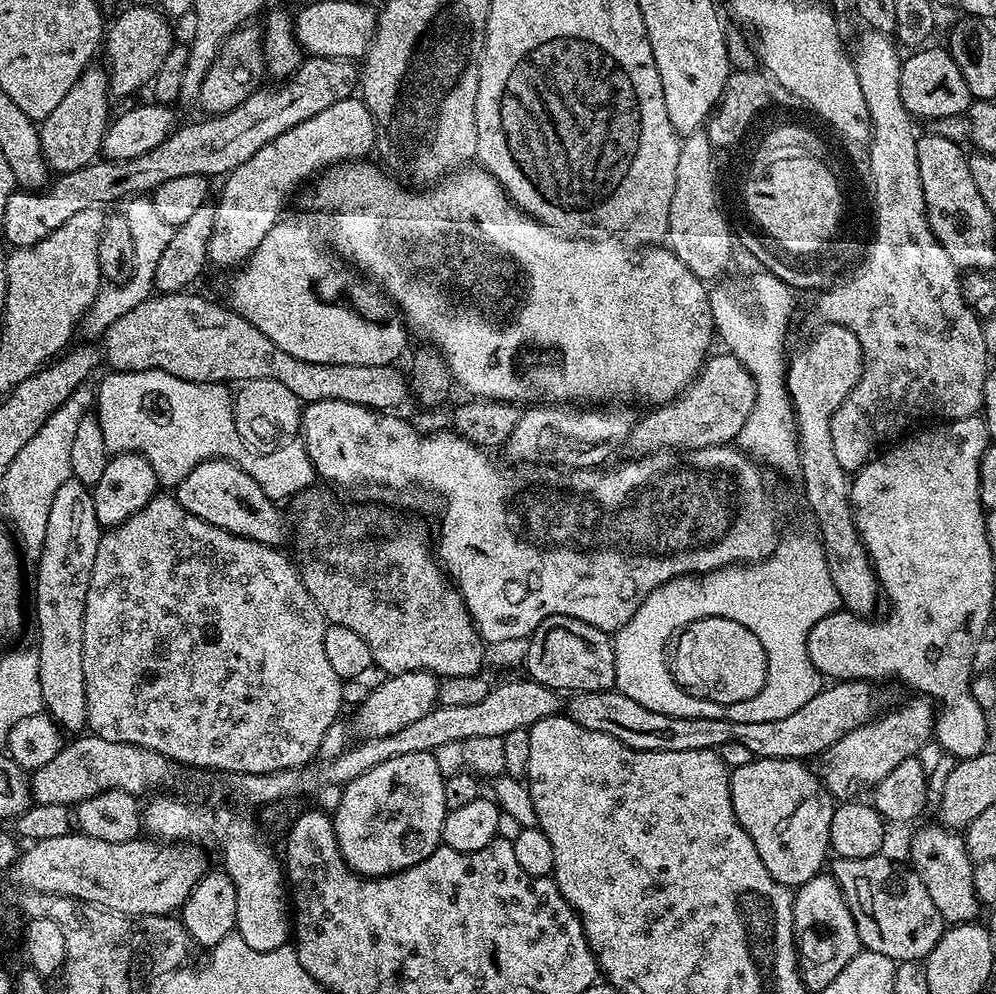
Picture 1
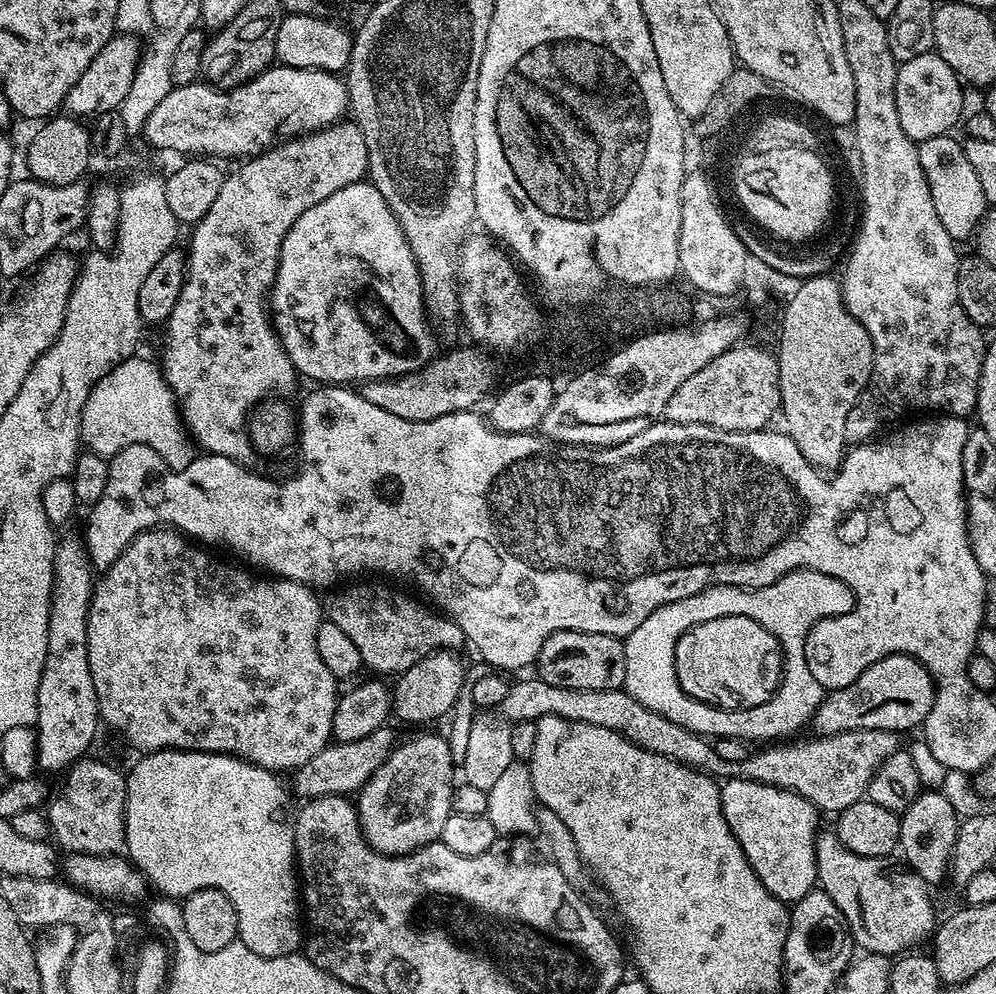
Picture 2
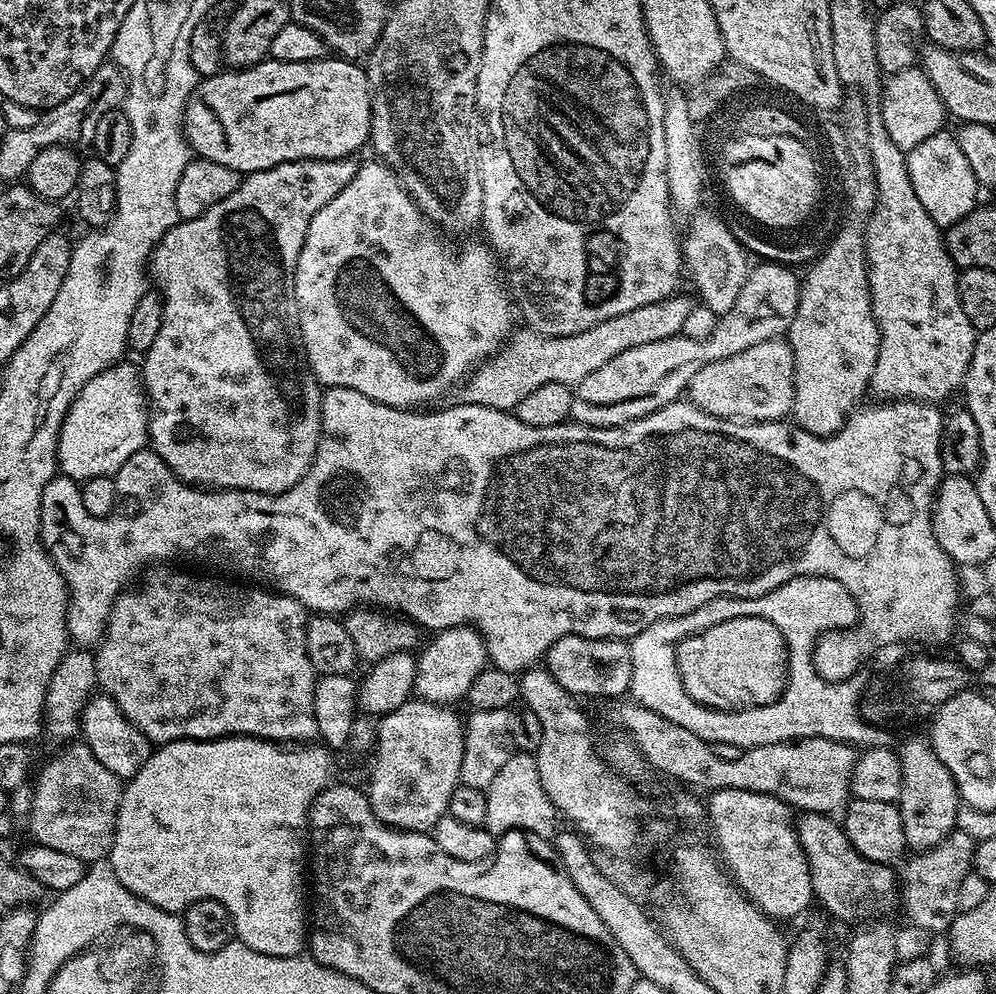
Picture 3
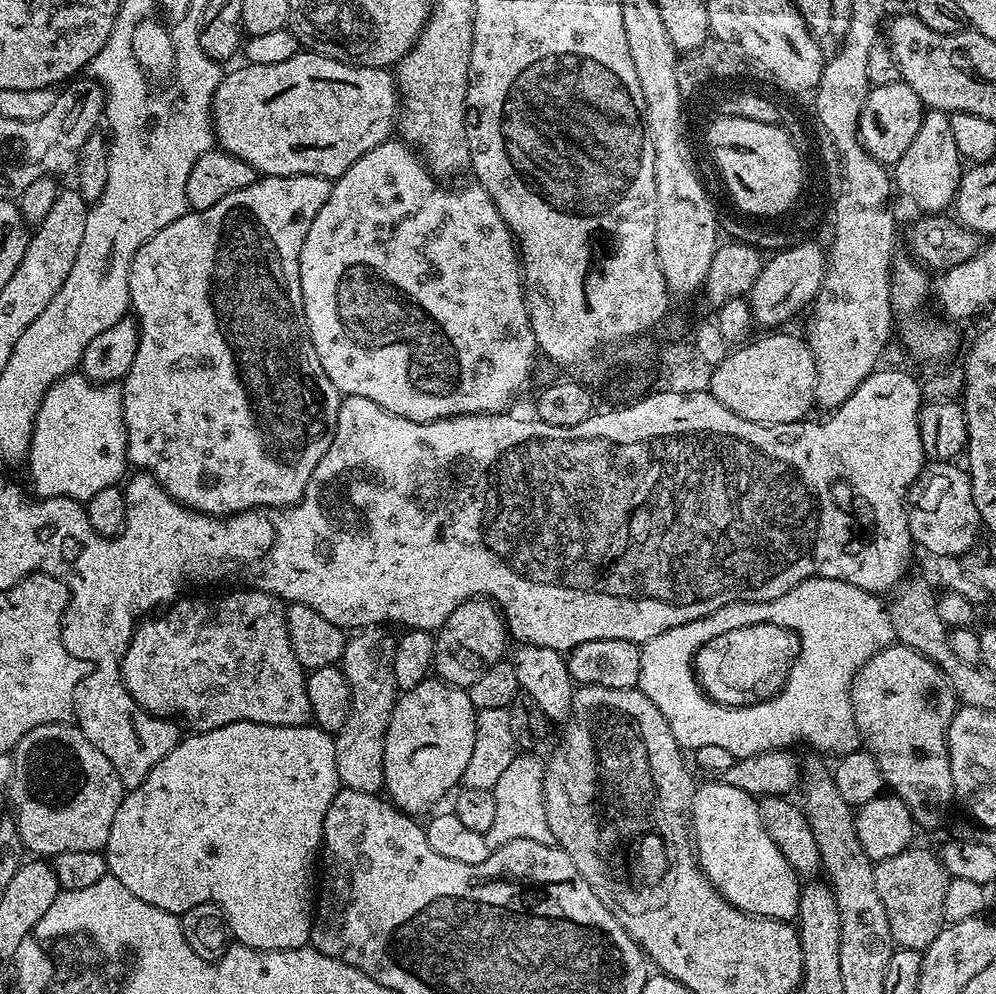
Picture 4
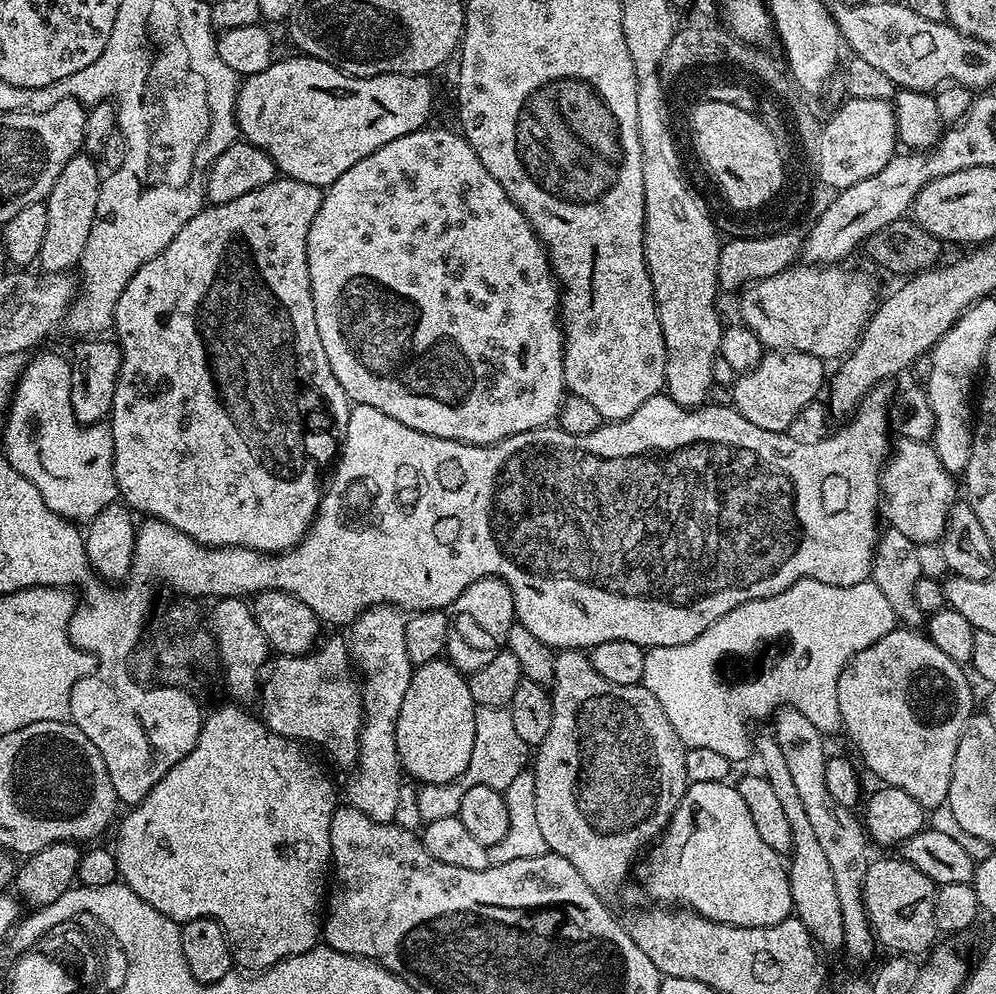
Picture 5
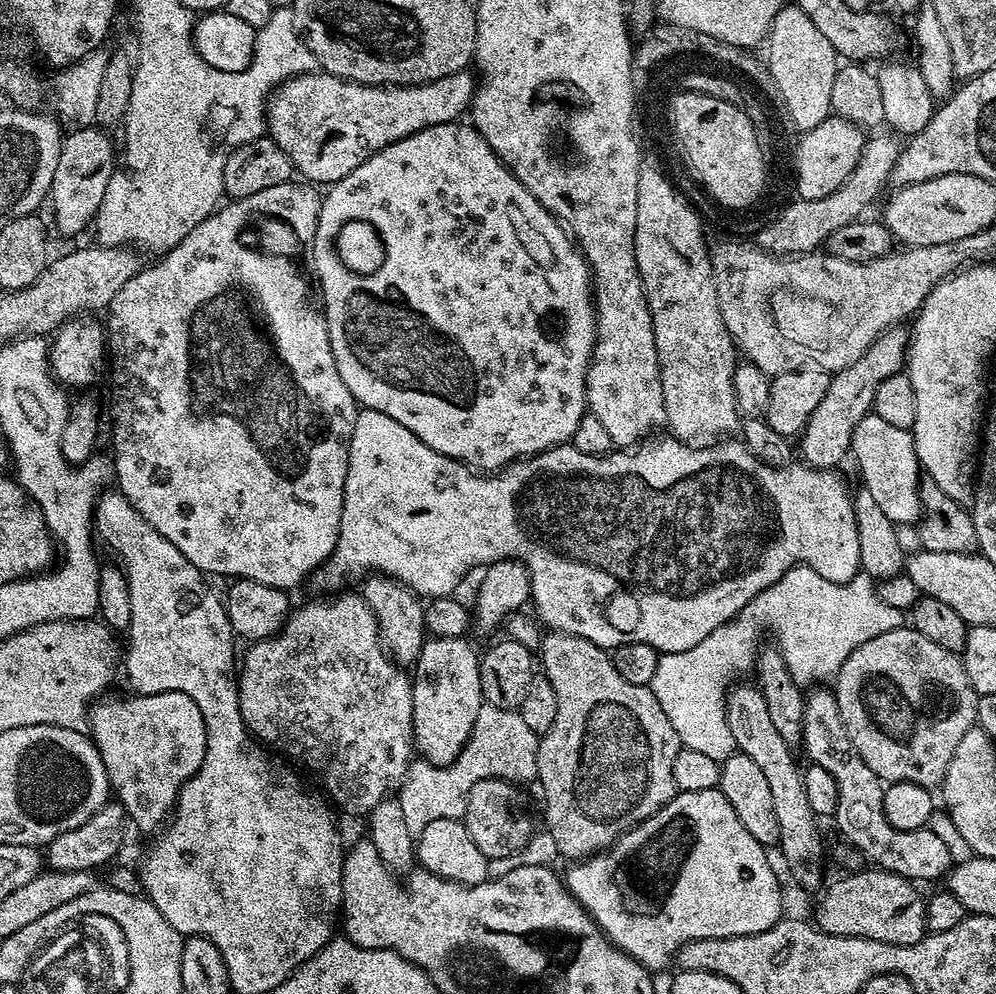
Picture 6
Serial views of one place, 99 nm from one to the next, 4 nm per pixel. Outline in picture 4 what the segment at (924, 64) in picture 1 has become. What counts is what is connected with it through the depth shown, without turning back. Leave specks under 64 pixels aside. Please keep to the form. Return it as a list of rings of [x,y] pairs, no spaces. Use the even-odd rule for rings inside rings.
[[[903,82],[875,85],[862,106],[858,125],[860,142],[881,164],[895,165],[902,154],[906,154],[906,146],[914,142],[914,134],[918,134],[925,111],[924,103],[920,101],[918,94],[914,94],[910,85]]]

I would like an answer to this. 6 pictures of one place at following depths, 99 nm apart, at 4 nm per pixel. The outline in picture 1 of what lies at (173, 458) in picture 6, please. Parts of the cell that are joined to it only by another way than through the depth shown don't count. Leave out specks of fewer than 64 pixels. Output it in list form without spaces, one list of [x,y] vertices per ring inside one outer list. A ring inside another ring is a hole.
[[[355,95],[347,96],[342,102],[334,102],[334,106],[326,106],[326,110],[314,114],[314,118],[306,118],[306,122],[298,122],[298,126],[266,142],[266,146],[262,146],[262,150],[258,150],[254,158],[246,158],[246,162],[242,162],[242,166],[236,167],[223,181],[225,184],[220,200],[217,199],[216,202],[214,234],[211,235],[208,247],[209,259],[220,266],[241,265],[252,256],[258,244],[281,219],[288,198],[304,180],[310,177],[313,179],[333,164],[343,164],[367,157],[368,151],[373,151],[375,148],[376,120],[364,105],[363,99]]]

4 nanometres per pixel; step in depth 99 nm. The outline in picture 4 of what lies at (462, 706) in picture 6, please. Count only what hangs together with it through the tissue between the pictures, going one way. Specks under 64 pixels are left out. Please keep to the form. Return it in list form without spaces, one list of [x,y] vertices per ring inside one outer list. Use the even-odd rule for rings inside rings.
[[[439,678],[423,680],[410,691],[399,693],[394,714],[390,718],[390,726],[386,730],[383,791],[387,799],[400,811],[409,814],[424,812],[463,781],[466,766],[470,766],[470,754],[474,754],[477,711],[465,689],[455,688]]]

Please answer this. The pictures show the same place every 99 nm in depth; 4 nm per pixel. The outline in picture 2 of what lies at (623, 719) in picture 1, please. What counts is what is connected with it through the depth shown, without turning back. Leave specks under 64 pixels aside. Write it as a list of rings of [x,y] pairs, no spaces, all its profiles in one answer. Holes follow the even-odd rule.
[[[894,654],[862,670],[862,674],[858,674],[858,678],[850,682],[850,686],[831,689],[813,714],[810,724],[811,727],[816,727],[815,731],[822,736],[833,736],[850,730],[890,730],[897,734],[905,734],[904,732],[910,731],[911,728],[919,729],[923,725],[930,714],[930,706],[934,706],[935,697],[936,684],[926,666],[912,656]]]

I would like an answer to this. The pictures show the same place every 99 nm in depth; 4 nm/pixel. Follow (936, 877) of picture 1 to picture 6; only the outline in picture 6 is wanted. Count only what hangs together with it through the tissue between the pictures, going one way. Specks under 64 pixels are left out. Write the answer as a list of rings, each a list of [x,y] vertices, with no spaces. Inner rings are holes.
[[[911,626],[890,630],[886,634],[878,634],[878,638],[870,638],[870,642],[862,642],[862,646],[854,649],[850,658],[846,658],[846,662],[842,662],[842,666],[834,678],[834,691],[840,717],[846,726],[846,734],[850,734],[850,742],[854,742],[854,750],[858,750],[858,754],[862,754],[862,762],[866,762],[866,766],[870,766],[870,770],[874,770],[876,777],[884,782],[898,780],[914,782],[929,790],[935,789],[935,784],[936,787],[943,785],[944,775],[950,766],[950,758],[954,758],[954,750],[958,750],[958,742],[962,742],[962,734],[966,734],[966,730],[970,730],[976,724],[978,697],[970,686],[970,678],[966,678],[963,659],[950,650],[942,650],[942,646],[930,642],[930,638],[918,634],[918,630],[914,630]]]

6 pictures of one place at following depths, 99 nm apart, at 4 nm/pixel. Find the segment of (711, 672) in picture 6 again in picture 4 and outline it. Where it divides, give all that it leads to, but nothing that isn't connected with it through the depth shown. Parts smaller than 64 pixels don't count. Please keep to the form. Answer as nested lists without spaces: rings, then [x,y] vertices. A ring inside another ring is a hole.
[[[813,576],[795,584],[786,594],[773,600],[753,598],[735,600],[729,604],[718,606],[710,614],[702,618],[694,618],[694,622],[682,622],[682,626],[674,626],[662,634],[647,640],[642,645],[642,670],[638,685],[642,694],[654,702],[654,706],[662,712],[662,718],[670,726],[681,749],[695,750],[698,746],[722,746],[730,750],[737,758],[757,756],[763,752],[774,752],[787,749],[788,744],[798,740],[806,740],[820,752],[833,752],[839,758],[851,752],[861,751],[860,731],[854,722],[852,709],[852,683],[858,670],[871,656],[884,648],[889,648],[896,640],[894,626],[890,622],[890,614],[885,601],[879,595],[862,590],[858,586],[850,586],[841,580],[831,580],[821,576]],[[756,623],[774,623],[797,634],[800,639],[800,652],[797,653],[789,670],[788,680],[776,696],[760,704],[743,707],[728,707],[709,699],[707,693],[700,688],[693,672],[693,660],[696,652],[704,643],[720,634],[739,627]]]

